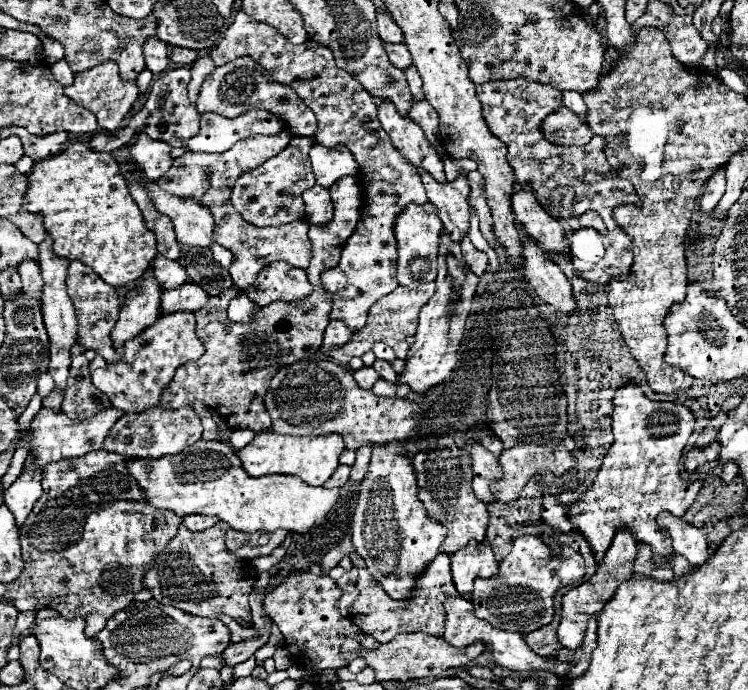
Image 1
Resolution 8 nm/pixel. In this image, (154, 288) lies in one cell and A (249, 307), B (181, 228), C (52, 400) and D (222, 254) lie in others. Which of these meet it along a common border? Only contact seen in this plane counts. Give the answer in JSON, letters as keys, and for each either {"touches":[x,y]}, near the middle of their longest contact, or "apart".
{"A":"apart","B":"apart","C":"apart","D":"apart"}

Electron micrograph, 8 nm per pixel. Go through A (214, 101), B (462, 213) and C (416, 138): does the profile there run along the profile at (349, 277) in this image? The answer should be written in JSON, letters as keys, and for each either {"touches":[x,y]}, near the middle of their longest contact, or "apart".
{"A":{"touches":[278,82]},"B":{"touches":[422,184]},"C":{"touches":[391,140]}}

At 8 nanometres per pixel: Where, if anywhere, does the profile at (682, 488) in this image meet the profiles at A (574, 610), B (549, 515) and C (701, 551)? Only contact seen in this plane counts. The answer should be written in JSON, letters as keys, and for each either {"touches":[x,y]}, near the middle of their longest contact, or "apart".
{"A":{"touches":[610,543]},"B":{"touches":[571,522]},"C":{"touches":[663,530]}}

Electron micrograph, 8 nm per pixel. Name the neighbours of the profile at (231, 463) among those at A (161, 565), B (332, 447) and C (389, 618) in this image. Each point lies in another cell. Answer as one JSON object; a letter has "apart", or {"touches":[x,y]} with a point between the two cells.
{"A":{"touches":[225,522]},"B":{"touches":[274,473]},"C":"apart"}

